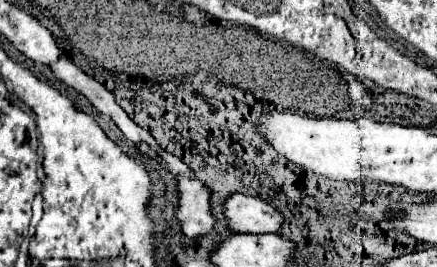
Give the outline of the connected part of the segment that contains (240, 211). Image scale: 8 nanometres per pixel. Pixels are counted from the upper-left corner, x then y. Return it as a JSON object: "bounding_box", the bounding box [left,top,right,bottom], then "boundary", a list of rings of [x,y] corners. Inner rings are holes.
{"bounding_box":[222,193,282,233],"boundary":[[[232,193],[222,205],[230,231],[238,233],[278,233],[282,215],[258,197]]]}

